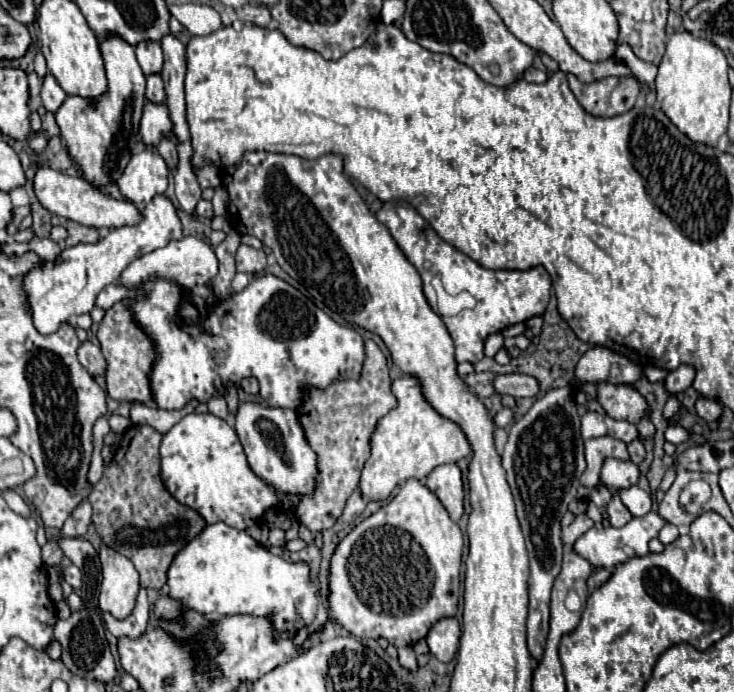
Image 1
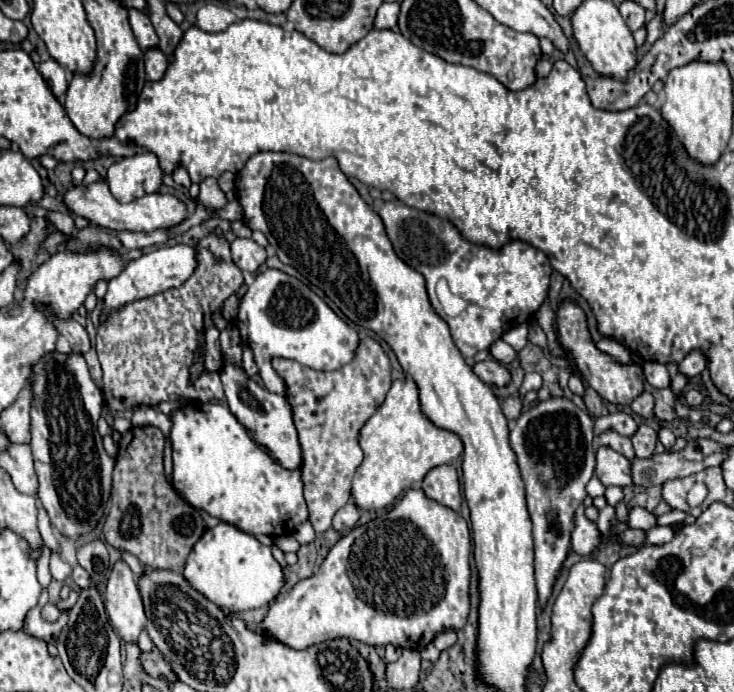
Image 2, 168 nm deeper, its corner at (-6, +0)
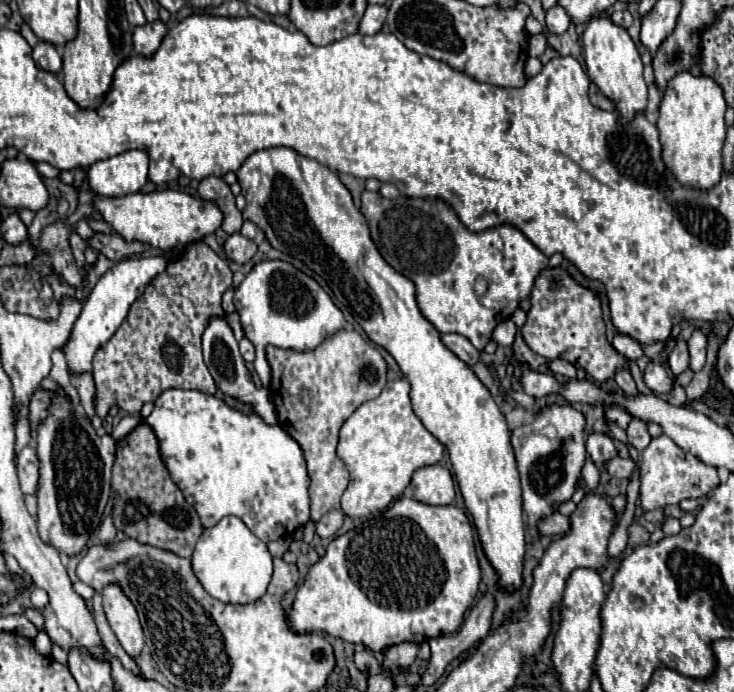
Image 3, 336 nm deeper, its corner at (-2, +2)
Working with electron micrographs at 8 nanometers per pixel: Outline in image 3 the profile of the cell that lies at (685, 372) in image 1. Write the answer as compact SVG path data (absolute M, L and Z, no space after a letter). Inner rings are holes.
M694 331L688 339L688 353L690 353L690 369L700 371L706 363L706 337L702 331Z

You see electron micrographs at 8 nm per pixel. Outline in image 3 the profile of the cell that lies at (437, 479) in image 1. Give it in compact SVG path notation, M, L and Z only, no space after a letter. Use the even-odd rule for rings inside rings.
M420 467L412 477L412 493L418 501L428 505L450 505L454 501L454 481L446 467Z

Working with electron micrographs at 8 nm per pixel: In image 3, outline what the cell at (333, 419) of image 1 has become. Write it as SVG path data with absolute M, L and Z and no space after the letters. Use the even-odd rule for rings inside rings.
M354 329L338 331L336 335L328 337L316 351L308 353L296 353L296 351L284 351L278 347L268 345L266 357L272 367L272 383L270 383L270 397L276 405L280 427L286 429L286 433L302 447L304 459L308 465L308 477L310 477L310 519L314 523L320 521L320 517L340 507L340 497L348 485L348 469L336 455L338 447L338 433L344 421L364 403L374 397L378 397L386 385L386 361L384 357L362 339L362 335Z

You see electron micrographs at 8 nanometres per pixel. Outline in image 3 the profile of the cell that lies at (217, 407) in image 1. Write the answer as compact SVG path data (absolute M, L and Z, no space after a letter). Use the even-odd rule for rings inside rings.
M204 241L190 243L180 251L180 255L160 273L140 295L132 307L124 323L118 327L114 337L100 345L92 361L92 373L96 383L96 413L106 419L112 407L124 409L126 413L140 413L142 405L148 401L156 401L160 393L166 389L194 389L208 395L216 393L214 379L204 365L202 359L202 333L208 327L210 319L224 317L222 309L222 293L232 285L232 271L224 259L220 259Z

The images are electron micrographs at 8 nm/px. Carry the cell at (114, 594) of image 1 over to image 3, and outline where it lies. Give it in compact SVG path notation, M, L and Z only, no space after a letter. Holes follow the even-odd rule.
M110 583L102 589L102 601L104 601L102 605L104 605L106 619L108 619L114 635L118 637L120 645L124 647L124 651L128 655L136 657L144 647L144 633L142 633L142 625L140 625L136 607L124 595L124 591L118 583Z

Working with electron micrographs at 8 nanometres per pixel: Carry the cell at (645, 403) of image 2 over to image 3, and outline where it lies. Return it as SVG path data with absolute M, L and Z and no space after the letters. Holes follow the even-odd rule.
M624 369L616 371L616 385L618 385L628 397L636 397L636 395L638 395L638 389L636 389L636 383L634 383L632 375L630 375L628 371L624 371Z

